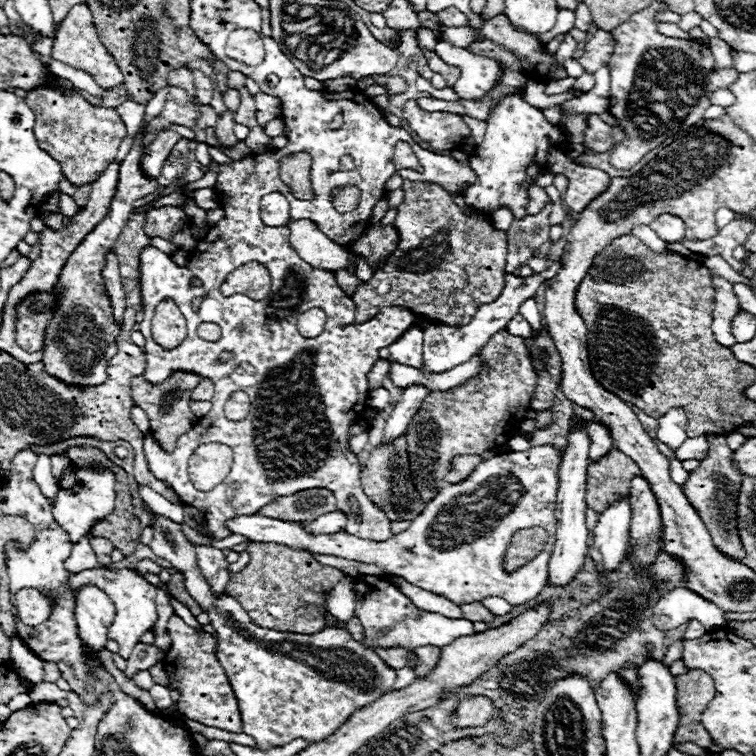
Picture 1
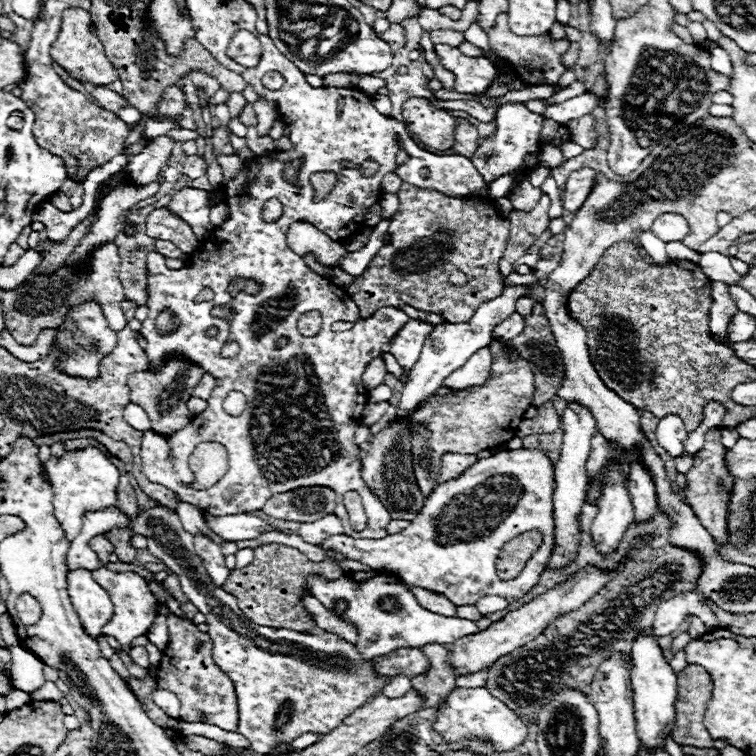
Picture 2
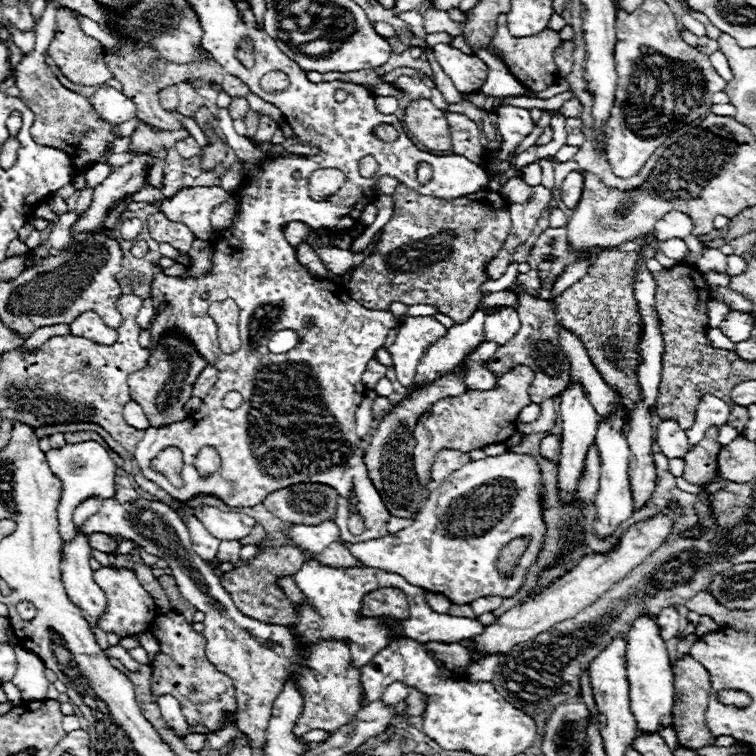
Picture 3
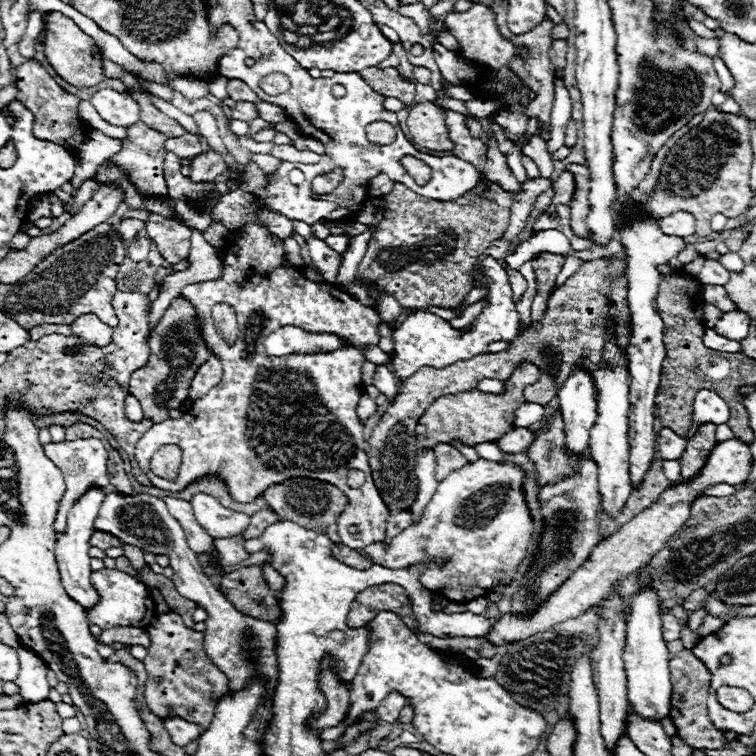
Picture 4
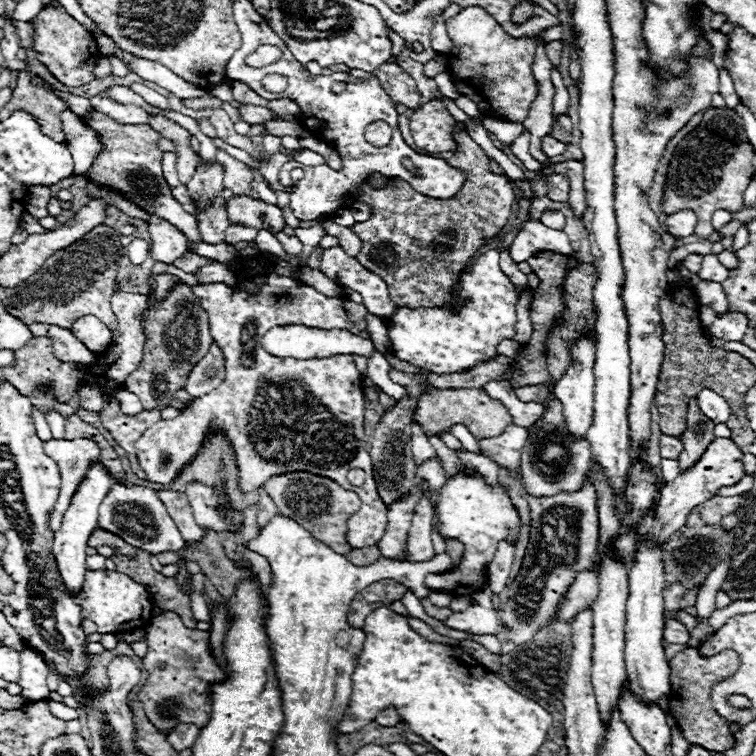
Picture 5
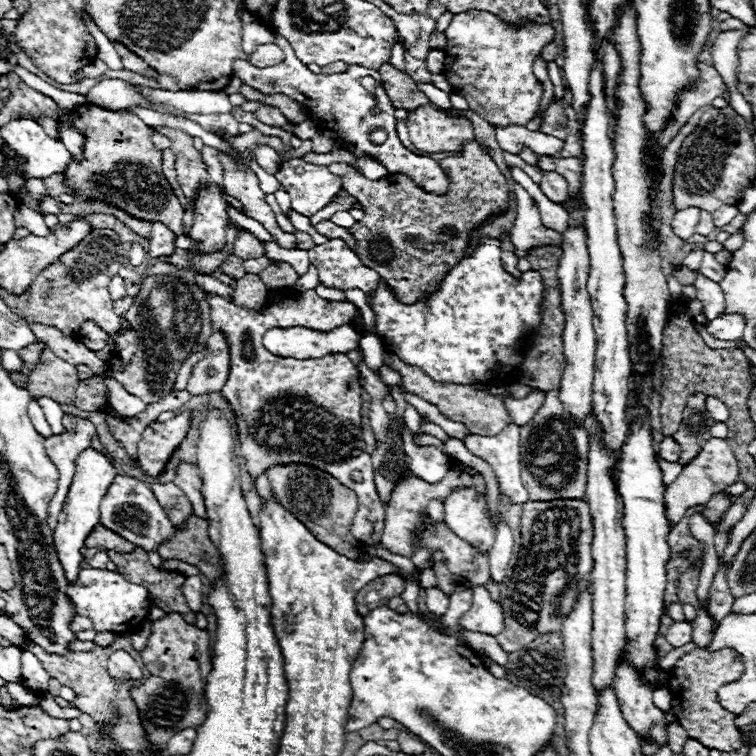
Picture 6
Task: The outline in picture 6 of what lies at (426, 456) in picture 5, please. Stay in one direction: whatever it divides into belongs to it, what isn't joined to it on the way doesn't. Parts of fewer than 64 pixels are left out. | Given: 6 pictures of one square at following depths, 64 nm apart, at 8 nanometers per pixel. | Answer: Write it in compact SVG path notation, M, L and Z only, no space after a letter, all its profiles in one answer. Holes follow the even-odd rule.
M406 406L404 420L406 420L406 426L408 426L410 434L422 434L420 432L420 416L418 416L418 412L416 412L414 406Z

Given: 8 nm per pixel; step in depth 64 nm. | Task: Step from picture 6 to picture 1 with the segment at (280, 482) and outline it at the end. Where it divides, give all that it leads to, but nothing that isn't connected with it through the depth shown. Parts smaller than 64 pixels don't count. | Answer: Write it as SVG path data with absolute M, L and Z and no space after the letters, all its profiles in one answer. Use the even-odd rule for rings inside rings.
M312 488L302 490L294 496L280 496L272 504L264 506L260 514L276 520L290 520L290 522L306 522L314 520L330 510L336 510L336 498L330 490Z

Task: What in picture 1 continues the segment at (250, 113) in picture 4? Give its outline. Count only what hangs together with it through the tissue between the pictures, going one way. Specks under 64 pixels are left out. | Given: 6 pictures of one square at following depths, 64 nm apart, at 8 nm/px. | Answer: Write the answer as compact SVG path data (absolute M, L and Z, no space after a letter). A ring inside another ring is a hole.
M228 88L228 90L224 92L224 104L228 106L228 110L236 112L236 108L238 108L238 104L240 104L240 92L238 92L236 88Z

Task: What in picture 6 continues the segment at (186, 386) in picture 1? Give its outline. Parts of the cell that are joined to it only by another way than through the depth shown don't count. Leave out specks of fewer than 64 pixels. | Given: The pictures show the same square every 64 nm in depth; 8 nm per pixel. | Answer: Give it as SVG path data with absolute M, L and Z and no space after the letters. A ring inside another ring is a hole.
M158 262L142 280L136 302L126 314L140 340L138 352L124 370L120 370L116 362L110 364L110 370L130 394L138 396L146 404L154 404L174 390L174 382L184 360L204 346L212 334L210 306L204 298L204 290L194 284L194 278L196 274L192 272Z

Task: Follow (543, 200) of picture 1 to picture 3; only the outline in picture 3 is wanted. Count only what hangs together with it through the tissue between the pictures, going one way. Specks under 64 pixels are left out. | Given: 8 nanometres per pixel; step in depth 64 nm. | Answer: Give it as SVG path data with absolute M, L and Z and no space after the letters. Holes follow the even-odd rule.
M512 178L512 180L504 186L502 194L504 194L504 198L506 198L510 204L524 204L524 202L530 200L532 190L530 190L530 186L528 186L522 178Z

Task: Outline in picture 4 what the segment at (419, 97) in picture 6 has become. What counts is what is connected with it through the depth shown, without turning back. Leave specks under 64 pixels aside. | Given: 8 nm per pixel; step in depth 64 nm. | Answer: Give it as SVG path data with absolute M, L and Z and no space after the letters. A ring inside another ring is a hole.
M396 68L362 70L360 74L366 78L366 82L370 82L370 86L374 90L378 90L378 94L382 94L386 98L398 98L404 104L414 102L414 84L402 80Z

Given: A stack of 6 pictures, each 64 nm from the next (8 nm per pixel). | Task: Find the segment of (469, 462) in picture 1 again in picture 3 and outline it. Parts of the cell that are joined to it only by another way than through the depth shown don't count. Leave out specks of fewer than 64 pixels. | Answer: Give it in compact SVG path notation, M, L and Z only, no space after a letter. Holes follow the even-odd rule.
M442 450L436 455L432 466L432 480L434 482L444 482L452 472L460 470L462 466L466 466L468 462L472 462L472 458L468 454L462 452L454 452L454 450Z

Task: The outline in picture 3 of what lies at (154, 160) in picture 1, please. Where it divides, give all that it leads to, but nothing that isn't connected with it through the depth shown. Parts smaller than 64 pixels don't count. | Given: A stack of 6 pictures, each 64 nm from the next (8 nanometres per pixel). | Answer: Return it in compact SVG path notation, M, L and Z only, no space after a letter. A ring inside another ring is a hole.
M136 156L116 172L112 172L92 194L92 202L82 214L82 218L72 226L72 236L82 232L92 232L96 226L100 226L106 210L124 196L138 192L146 186L146 174L148 174L148 160L150 156Z

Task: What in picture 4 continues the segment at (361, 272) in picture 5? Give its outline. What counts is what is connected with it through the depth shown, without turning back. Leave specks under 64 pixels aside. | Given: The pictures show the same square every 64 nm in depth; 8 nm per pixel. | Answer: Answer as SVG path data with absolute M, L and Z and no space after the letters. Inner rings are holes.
M382 296L376 312L378 312L386 322L394 322L394 320L404 312L404 308L402 308L392 296Z

